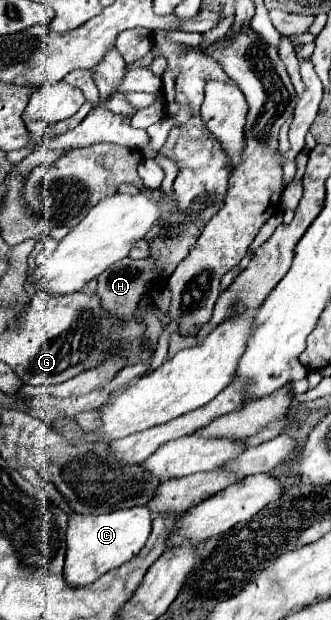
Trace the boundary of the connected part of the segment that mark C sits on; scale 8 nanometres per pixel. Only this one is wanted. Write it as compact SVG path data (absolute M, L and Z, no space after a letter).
M147 506L115 510L107 514L71 514L67 526L67 556L63 578L71 588L89 586L105 572L119 568L141 552L151 534L151 512Z

